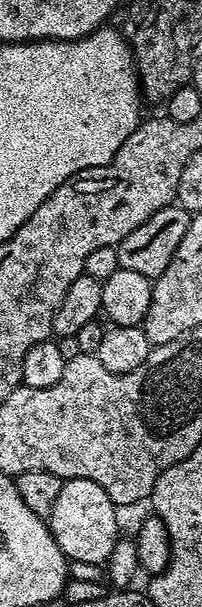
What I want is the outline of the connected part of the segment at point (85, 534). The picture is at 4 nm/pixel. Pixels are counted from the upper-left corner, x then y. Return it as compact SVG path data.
M69 477L64 480L61 495L57 495L57 503L46 523L68 562L102 566L111 560L113 547L121 540L119 517L115 513L118 513L117 507L113 499L105 495L105 487L97 487L93 479Z

